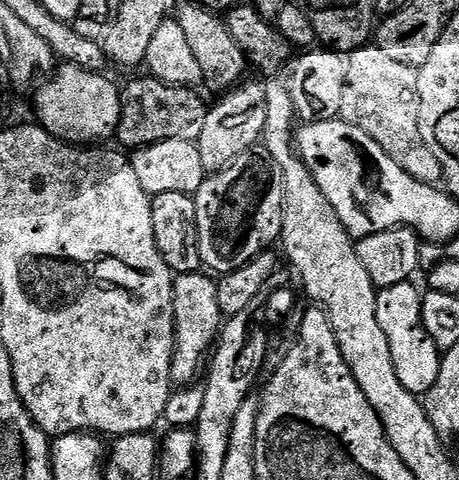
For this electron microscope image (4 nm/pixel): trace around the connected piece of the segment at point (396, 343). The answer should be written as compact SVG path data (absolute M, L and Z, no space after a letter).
M415 283L399 284L377 291L376 305L378 306L378 326L386 333L386 342L390 342L390 358L394 358L394 370L398 370L398 378L406 390L410 390L418 397L423 397L438 382L440 373L440 358L442 349L436 345L434 338L426 332L426 326L422 322L422 302L424 297L421 289L415 288Z

